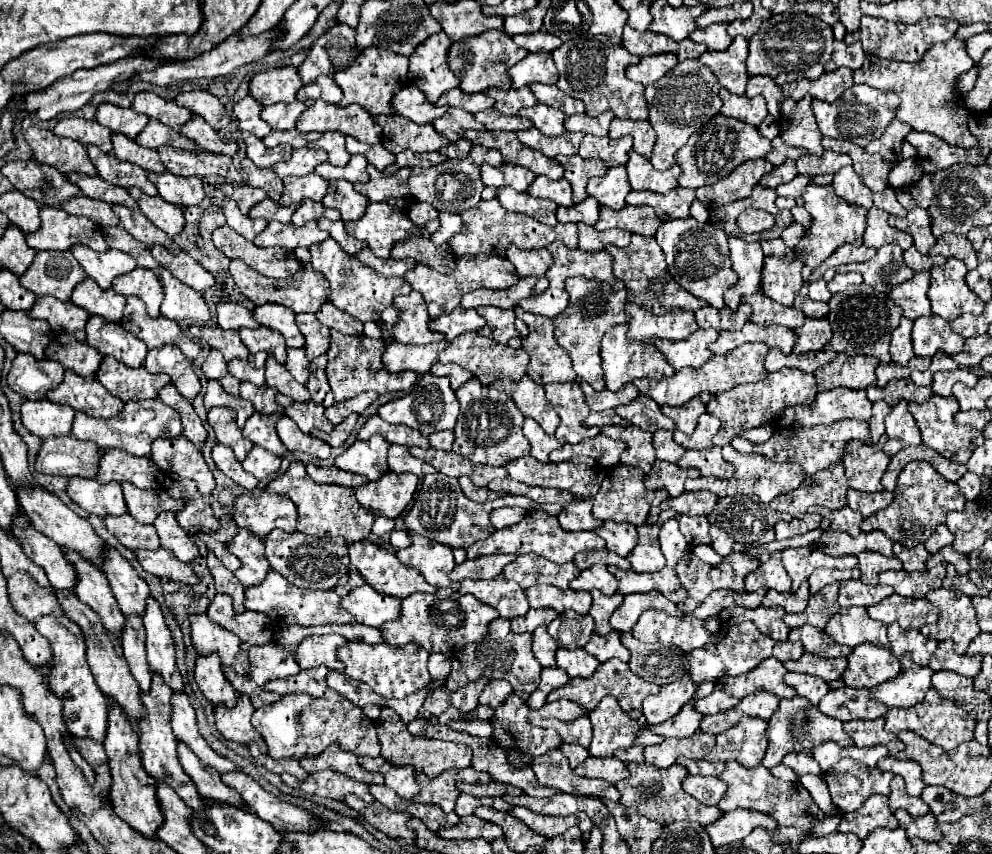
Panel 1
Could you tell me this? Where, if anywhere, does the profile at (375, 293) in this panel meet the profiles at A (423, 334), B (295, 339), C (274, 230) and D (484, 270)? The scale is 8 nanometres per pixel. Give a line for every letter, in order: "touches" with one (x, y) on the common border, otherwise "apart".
A: touches (400, 295)
B: apart
C: touches (318, 242)
D: touches (408, 283)

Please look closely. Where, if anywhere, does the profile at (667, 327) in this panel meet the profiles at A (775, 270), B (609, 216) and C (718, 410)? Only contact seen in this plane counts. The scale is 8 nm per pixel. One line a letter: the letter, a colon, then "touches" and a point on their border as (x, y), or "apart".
A: apart
B: apart
C: apart

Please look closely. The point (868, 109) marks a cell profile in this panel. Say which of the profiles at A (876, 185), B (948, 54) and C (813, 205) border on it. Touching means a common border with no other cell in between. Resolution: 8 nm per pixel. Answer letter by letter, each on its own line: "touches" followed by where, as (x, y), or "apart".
A: touches (844, 139)
B: touches (883, 90)
C: apart

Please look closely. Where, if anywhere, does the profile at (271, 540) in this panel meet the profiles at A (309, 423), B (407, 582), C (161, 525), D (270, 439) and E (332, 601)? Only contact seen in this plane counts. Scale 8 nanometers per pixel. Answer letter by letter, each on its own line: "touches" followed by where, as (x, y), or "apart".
A: apart
B: touches (348, 556)
C: apart
D: apart
E: touches (296, 585)

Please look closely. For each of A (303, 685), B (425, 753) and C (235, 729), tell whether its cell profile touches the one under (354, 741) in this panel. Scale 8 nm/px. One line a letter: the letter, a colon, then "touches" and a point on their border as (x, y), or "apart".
A: touches (306, 693)
B: touches (377, 738)
C: touches (255, 728)

